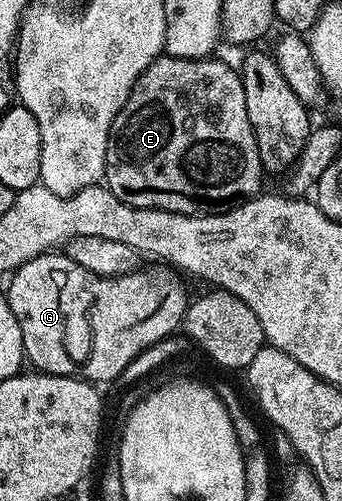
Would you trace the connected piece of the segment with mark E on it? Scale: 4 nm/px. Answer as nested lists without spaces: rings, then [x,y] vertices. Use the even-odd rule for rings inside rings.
[[[159,56],[136,80],[124,108],[110,125],[104,185],[124,204],[177,214],[222,214],[263,193],[260,148],[248,120],[242,75],[218,56]]]

